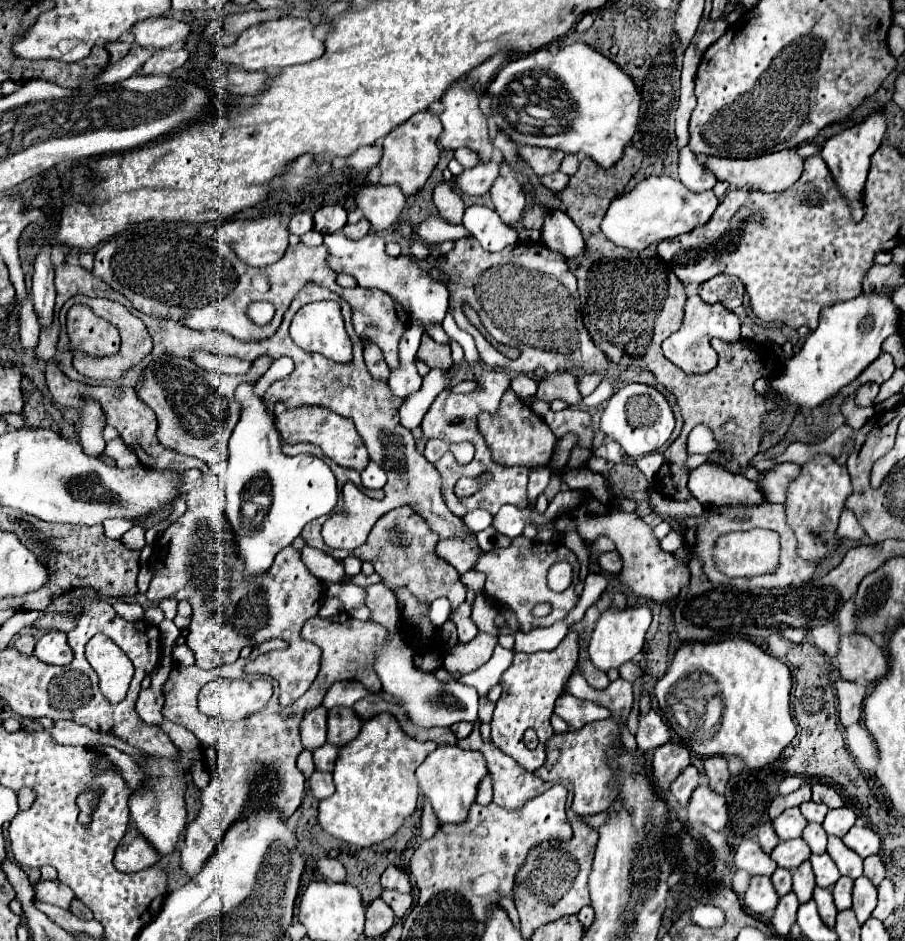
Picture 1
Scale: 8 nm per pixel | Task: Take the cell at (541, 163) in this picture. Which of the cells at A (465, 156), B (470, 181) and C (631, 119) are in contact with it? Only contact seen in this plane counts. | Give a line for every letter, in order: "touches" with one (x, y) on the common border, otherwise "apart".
A: apart
B: apart
C: touches (543, 146)

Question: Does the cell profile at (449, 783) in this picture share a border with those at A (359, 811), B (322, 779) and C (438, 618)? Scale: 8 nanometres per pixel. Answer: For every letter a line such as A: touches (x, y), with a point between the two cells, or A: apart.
A: touches (418, 767)
B: apart
C: apart

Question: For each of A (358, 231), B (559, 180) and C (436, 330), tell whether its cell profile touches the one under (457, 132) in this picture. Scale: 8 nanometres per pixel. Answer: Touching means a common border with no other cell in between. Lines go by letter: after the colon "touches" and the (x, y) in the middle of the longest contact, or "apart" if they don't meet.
A: apart
B: apart
C: apart

